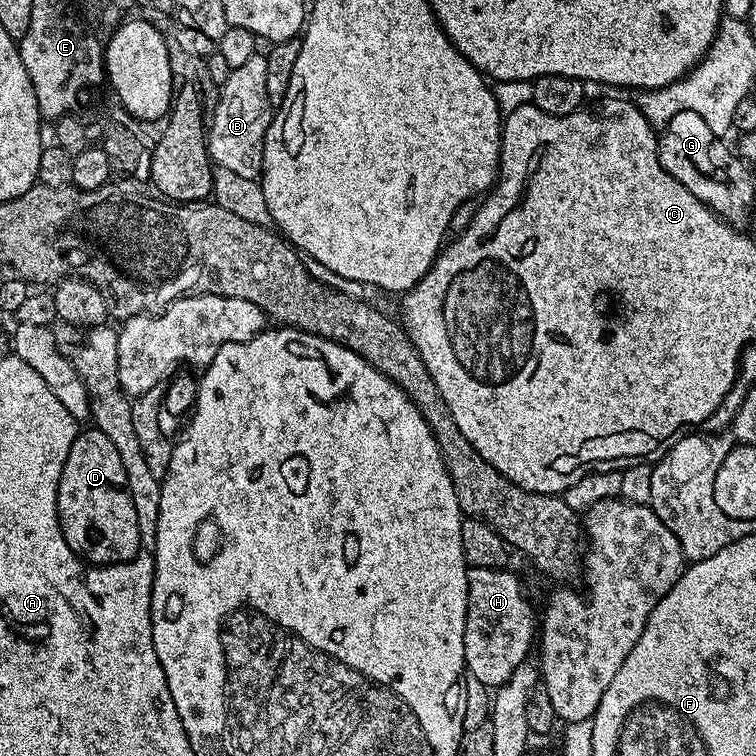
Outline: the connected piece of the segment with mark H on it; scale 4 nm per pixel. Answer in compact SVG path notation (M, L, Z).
M507 567L468 569L468 609L466 610L466 630L464 631L464 666L467 672L474 674L490 690L495 690L514 674L514 670L529 655L528 647L533 647L538 632L538 616L532 613L528 600L524 597L524 588L514 573Z

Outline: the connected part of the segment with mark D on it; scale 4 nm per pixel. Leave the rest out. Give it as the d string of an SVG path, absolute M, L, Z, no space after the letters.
M95 426L77 431L74 446L70 446L70 458L66 458L66 466L62 470L62 478L58 482L58 518L62 526L62 534L77 556L89 565L125 564L133 560L142 550L138 534L138 518L134 514L134 502L130 502L126 470L114 448L114 443Z

